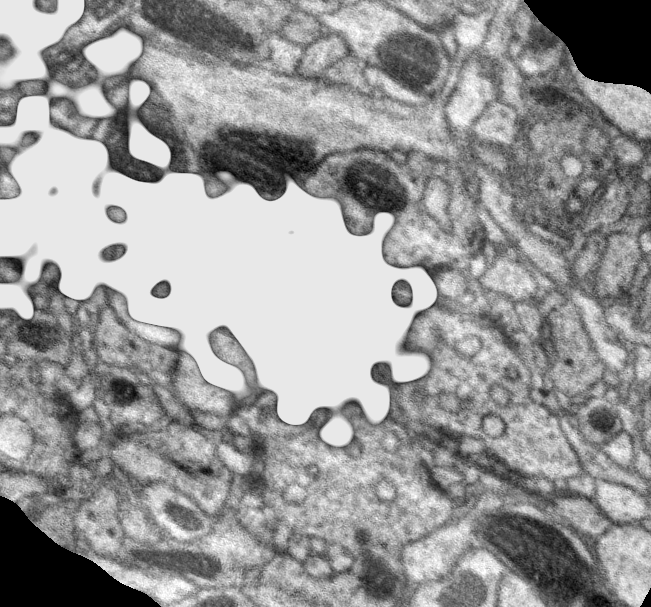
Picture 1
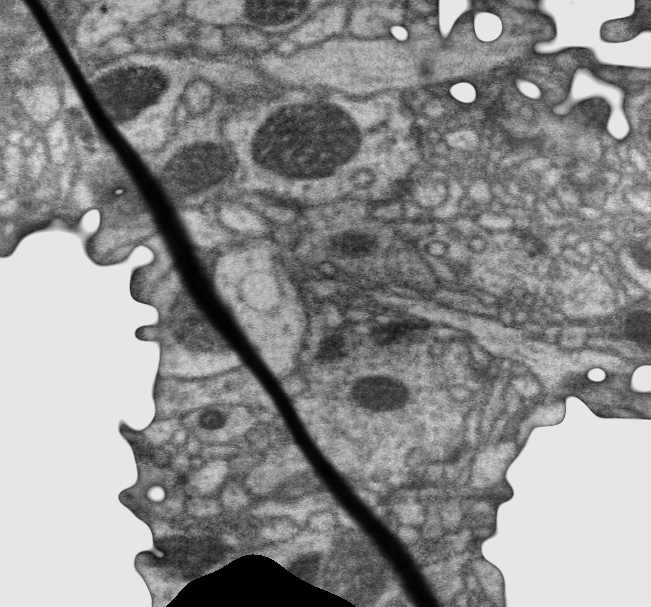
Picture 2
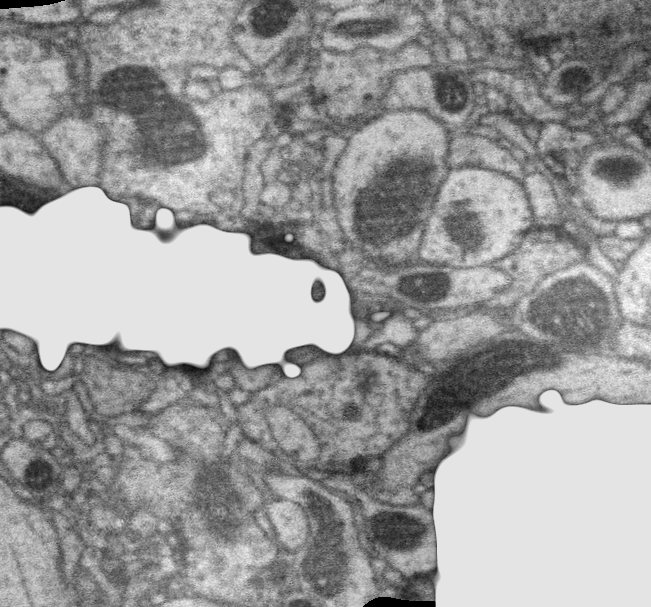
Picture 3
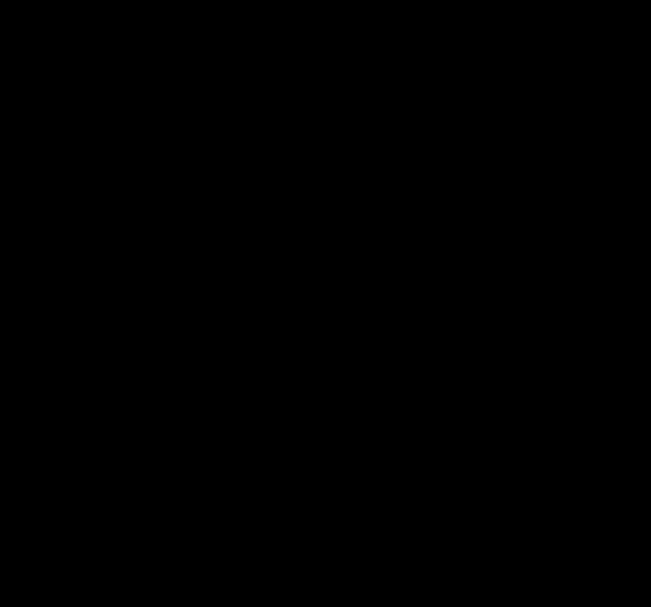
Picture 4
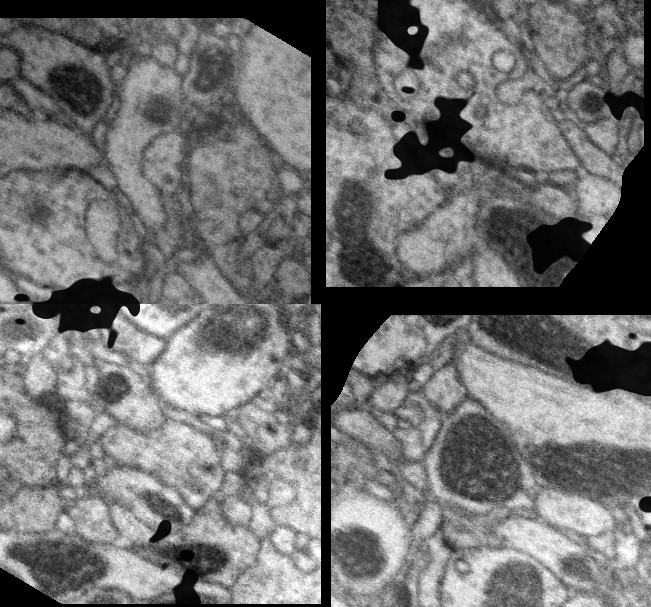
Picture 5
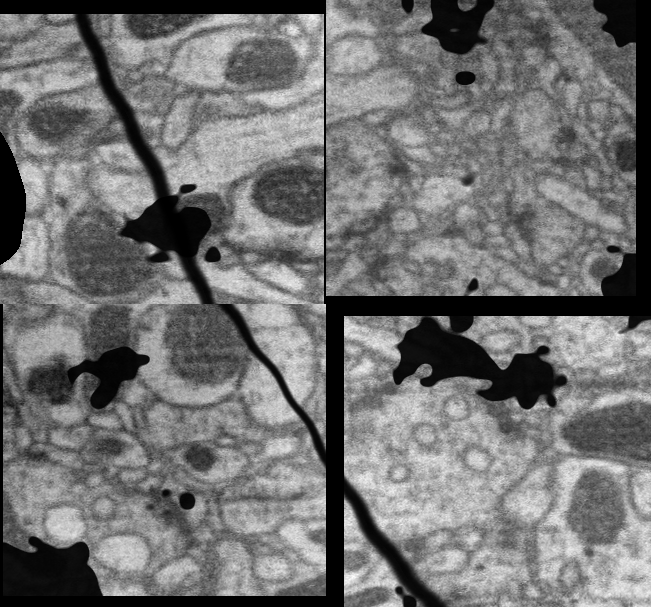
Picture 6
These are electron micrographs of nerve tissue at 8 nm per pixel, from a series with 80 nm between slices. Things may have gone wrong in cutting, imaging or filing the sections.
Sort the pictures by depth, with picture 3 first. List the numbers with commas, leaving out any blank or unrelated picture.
3, 5, 1, 6, 2

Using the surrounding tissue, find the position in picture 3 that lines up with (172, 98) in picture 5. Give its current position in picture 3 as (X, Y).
(320, 584)

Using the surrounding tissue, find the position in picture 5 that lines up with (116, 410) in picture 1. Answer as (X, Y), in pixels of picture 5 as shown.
(108, 400)

